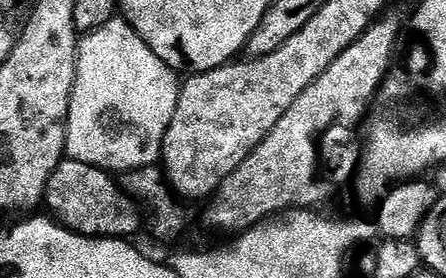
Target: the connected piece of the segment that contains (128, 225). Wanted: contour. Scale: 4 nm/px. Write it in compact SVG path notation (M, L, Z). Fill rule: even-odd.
M65 159L49 175L45 209L59 224L82 237L131 239L139 225L141 229L141 210L122 184L108 170L80 161Z

